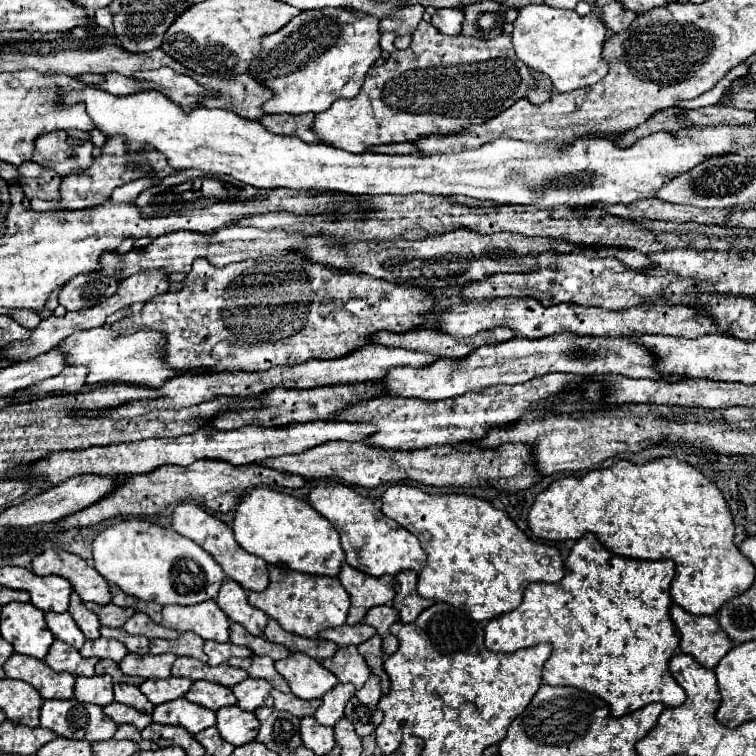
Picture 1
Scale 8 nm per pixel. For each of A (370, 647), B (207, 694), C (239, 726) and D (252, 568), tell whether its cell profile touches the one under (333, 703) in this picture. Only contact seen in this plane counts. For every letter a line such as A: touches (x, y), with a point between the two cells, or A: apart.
A: apart
B: apart
C: apart
D: apart

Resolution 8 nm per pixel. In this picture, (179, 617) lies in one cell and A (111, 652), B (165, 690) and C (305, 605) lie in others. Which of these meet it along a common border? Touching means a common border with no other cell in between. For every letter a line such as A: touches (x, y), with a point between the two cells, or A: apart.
A: apart
B: apart
C: apart

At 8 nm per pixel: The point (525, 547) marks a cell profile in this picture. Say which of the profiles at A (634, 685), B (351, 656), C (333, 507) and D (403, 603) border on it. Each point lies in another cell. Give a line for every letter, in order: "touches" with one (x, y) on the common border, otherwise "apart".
A: touches (525, 590)
B: apart
C: touches (411, 533)
D: touches (417, 592)

